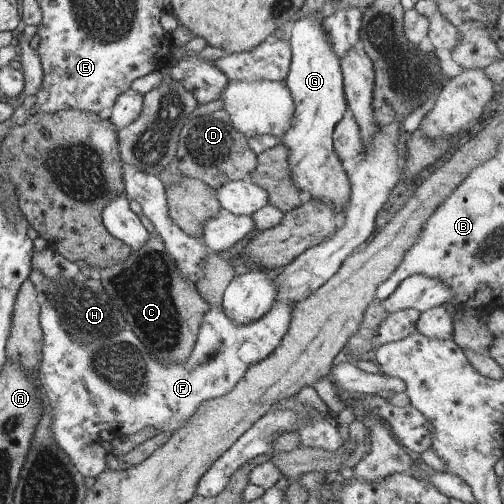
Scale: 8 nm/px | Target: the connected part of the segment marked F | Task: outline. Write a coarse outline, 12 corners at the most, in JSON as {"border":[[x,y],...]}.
{"border":[[42,297],[38,384],[78,472],[102,431],[178,431],[288,332],[290,303],[204,315],[164,366],[132,329],[72,340]]}

